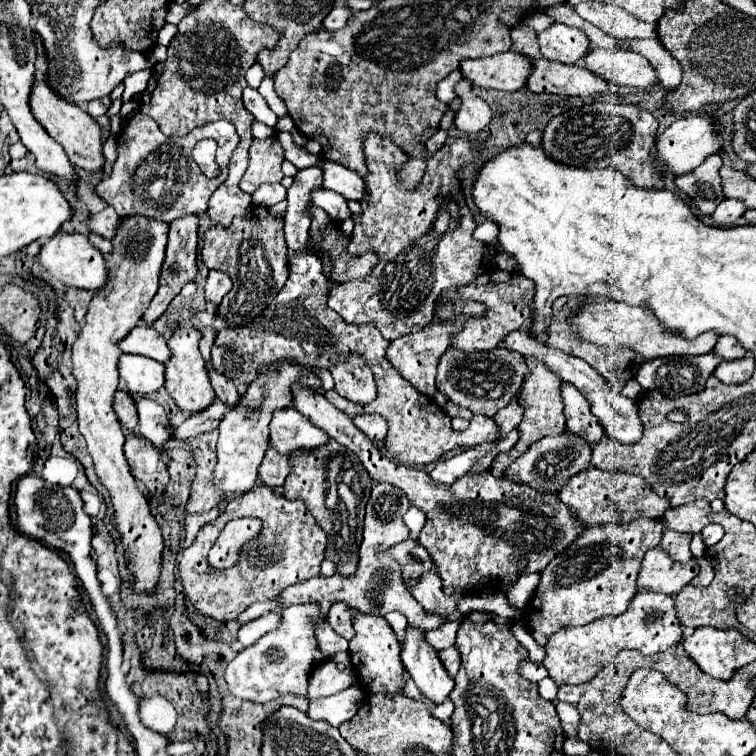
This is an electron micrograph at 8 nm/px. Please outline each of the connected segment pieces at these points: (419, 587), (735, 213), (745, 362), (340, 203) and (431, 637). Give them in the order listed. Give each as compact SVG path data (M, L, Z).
M423 572L417 578L417 584L411 588L411 594L425 608L425 612L441 614L447 620L451 612L455 612L455 604L461 596L445 596L441 592L441 586L443 584L437 572Z
M723 200L713 212L713 220L717 222L717 226L727 226L733 224L737 218L741 218L745 212L747 208L741 200Z
M747 356L747 358L741 358L741 360L723 360L717 368L715 368L715 376L725 382L725 384L741 384L745 382L747 378L751 378L755 370L755 358L753 356Z
M317 188L311 194L311 200L315 206L323 208L333 222L343 222L351 216L347 200L343 200L343 196L339 196L337 192L327 192L327 188Z
M445 622L441 628L425 632L425 636L427 636L427 640L431 642L431 646L435 650L443 650L443 648L455 644L455 634L459 630L459 624L461 622Z

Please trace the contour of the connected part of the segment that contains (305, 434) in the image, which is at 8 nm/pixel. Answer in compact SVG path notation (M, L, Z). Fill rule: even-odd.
M295 408L275 412L271 420L271 446L279 448L279 452L291 452L297 448L319 448L327 442L327 432L317 428Z

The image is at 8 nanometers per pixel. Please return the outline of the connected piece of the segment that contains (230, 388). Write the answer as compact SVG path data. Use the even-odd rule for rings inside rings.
M211 360L205 362L205 370L207 370L207 374L209 374L209 382L211 382L217 398L223 400L223 402L227 402L229 406L237 406L239 394L237 394L235 384L233 384L229 378L225 378L223 374L219 374L219 372L213 368Z

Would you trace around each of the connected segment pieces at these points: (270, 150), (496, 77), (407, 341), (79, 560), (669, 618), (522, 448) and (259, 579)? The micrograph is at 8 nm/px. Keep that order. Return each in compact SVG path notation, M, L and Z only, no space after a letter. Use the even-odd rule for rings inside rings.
M269 136L265 140L253 138L249 148L249 168L239 182L239 188L247 194L253 194L259 184L273 184L281 180L281 164L283 164L283 146L277 136Z
M515 50L479 60L463 60L461 72L475 86L515 92L527 84L533 62Z
M451 286L447 290L443 290L435 302L435 312L439 310L441 304L453 304L455 308L455 314L449 318L449 320L441 320L435 318L417 334L407 334L407 336L401 336L397 340L393 340L387 348L387 358L391 360L391 364L395 364L395 368L411 382L411 386L415 390L419 390L421 394L425 394L427 398L433 398L435 396L435 372L437 372L437 360L439 356L451 346L451 340L463 330L465 322L469 318L483 318L485 312L487 312L487 306L481 304L481 302L475 302L475 300L463 300L463 296L457 294L457 286Z
M23 476L17 484L15 508L17 508L17 524L23 534L27 534L29 538L35 538L55 550L69 554L71 562L75 564L77 578L81 580L85 592L91 598L91 604L107 600L105 594L101 592L101 582L97 580L97 564L91 558L91 554L93 554L93 548L91 548L93 522L91 522L91 516L87 516L83 510L83 500L81 500L79 492L75 488L53 486L37 476Z
M641 590L629 602L627 612L611 618L599 618L591 624L579 628L565 628L555 632L545 650L547 656L543 666L549 670L549 676L561 684L583 684L591 680L599 670L603 670L613 656L621 650L639 650L645 656L665 652L667 648L675 646L683 638L681 624L675 616L673 598L659 592Z
M535 362L533 364L533 370L531 370L531 376L525 378L523 382L523 406L525 406L525 414L523 414L523 420L521 424L517 426L519 432L521 432L521 438L519 438L519 444L511 450L511 452L505 452L501 454L499 458L493 460L491 464L491 472L495 476L501 476L507 468L507 464L511 464L515 458L519 458L523 452L527 452L527 448L541 440L543 436L557 436L557 434L563 434L565 432L565 416L563 416L563 398L561 398L561 378L551 372L543 362Z
M255 486L251 492L237 496L227 502L225 512L205 524L197 540L183 552L179 562L179 574L185 588L187 598L193 606L219 622L235 620L241 612L245 612L253 602L269 600L281 594L283 588L309 580L311 576L319 576L319 566L323 562L323 552L327 546L327 536L307 512L303 500L289 500L283 494L277 494L267 486ZM235 518L259 518L261 520L261 534L251 540L245 550L241 552L237 564L227 570L215 570L207 562L207 554L215 544L219 532L229 520Z

